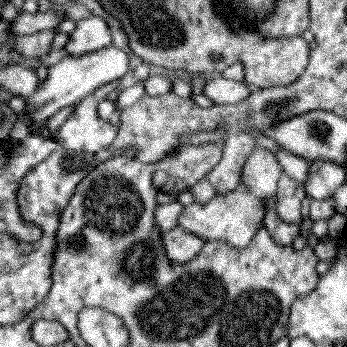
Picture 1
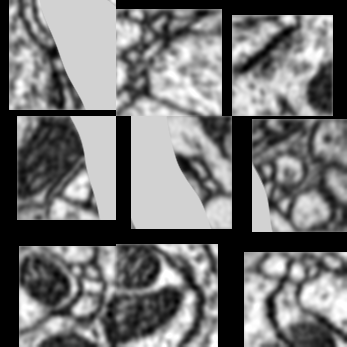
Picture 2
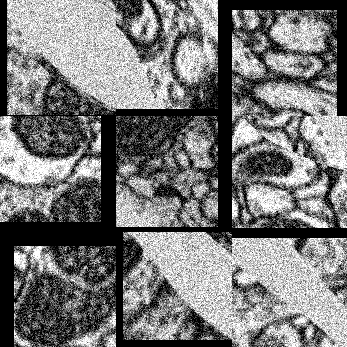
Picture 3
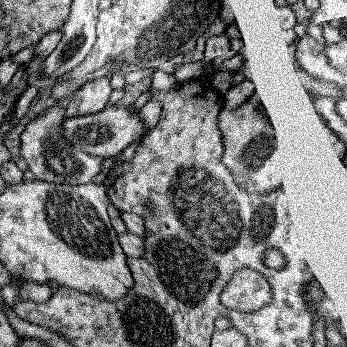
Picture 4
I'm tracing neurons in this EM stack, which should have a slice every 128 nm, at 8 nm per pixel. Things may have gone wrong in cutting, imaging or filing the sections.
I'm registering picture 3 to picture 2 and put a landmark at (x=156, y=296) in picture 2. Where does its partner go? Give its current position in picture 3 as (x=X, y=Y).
(x=105, y=286)

